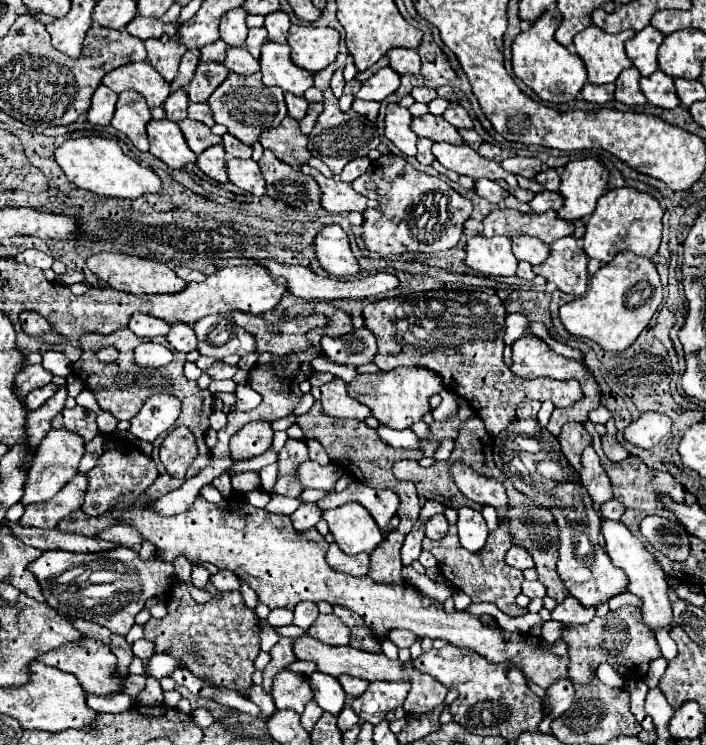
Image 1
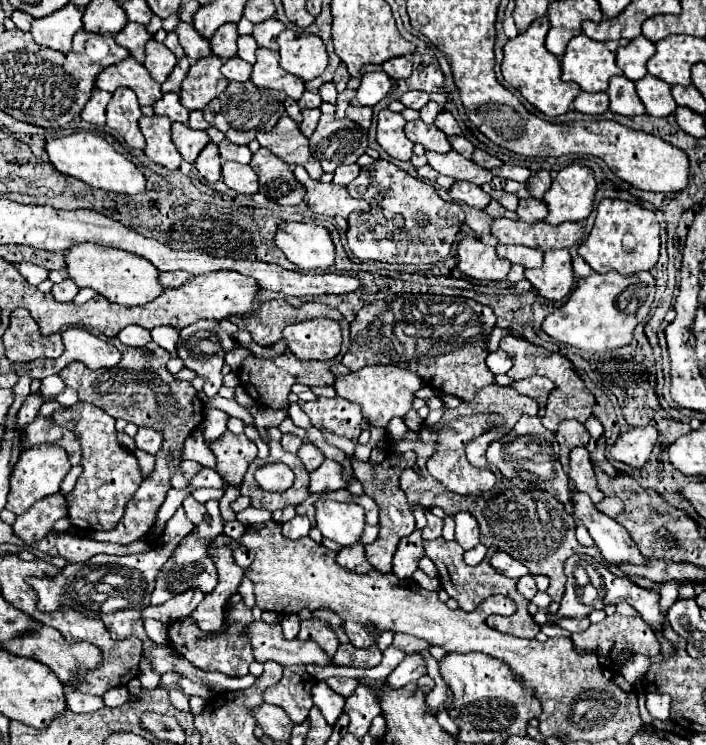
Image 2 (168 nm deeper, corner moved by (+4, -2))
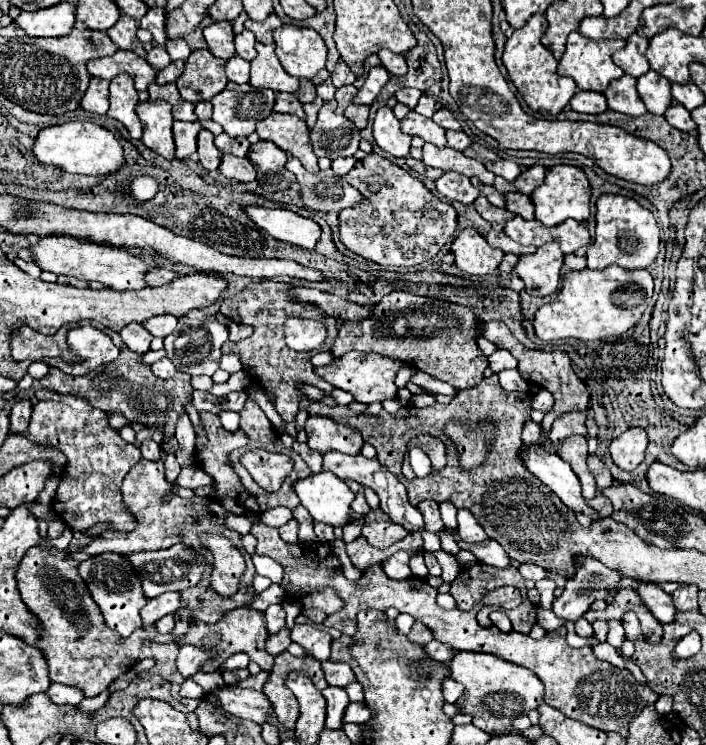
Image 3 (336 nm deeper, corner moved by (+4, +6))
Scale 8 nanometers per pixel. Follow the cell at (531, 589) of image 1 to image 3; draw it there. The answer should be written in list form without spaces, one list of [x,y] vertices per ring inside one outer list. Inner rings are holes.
[[[521,564],[521,566],[519,566],[519,572],[521,572],[523,578],[529,578],[529,580],[533,580],[533,582],[545,578],[545,570],[539,568],[539,566],[535,566],[535,564]]]

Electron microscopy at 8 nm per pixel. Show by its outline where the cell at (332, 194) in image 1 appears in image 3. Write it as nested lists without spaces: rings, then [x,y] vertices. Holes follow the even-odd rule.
[[[293,156],[287,160],[287,170],[297,176],[297,182],[301,186],[301,200],[307,210],[337,214],[343,208],[353,208],[355,204],[366,202],[360,192],[333,170],[311,174]]]

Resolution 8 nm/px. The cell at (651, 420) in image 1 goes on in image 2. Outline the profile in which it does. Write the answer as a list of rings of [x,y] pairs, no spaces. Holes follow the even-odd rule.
[[[653,426],[631,428],[617,438],[617,442],[611,448],[611,456],[615,460],[641,468],[649,460],[649,454],[651,454],[657,438],[659,438],[659,432]]]

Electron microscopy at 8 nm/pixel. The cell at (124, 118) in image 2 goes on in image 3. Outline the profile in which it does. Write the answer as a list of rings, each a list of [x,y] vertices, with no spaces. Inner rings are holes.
[[[117,74],[113,80],[111,80],[111,106],[109,106],[109,112],[107,116],[119,120],[131,134],[131,138],[141,138],[143,134],[143,128],[141,128],[141,122],[135,114],[135,106],[139,102],[137,98],[137,90],[133,88],[133,80],[129,74]]]

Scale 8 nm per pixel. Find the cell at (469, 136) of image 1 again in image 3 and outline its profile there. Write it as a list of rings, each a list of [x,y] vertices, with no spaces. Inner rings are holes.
[[[447,132],[447,146],[455,148],[455,150],[465,150],[471,144],[469,136],[465,132]]]

